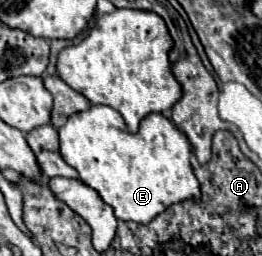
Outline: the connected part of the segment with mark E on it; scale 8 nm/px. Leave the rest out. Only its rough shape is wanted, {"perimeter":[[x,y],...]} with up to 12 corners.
{"perimeter":[[107,105],[71,115],[61,157],[147,225],[199,201],[193,145],[161,113]]}

